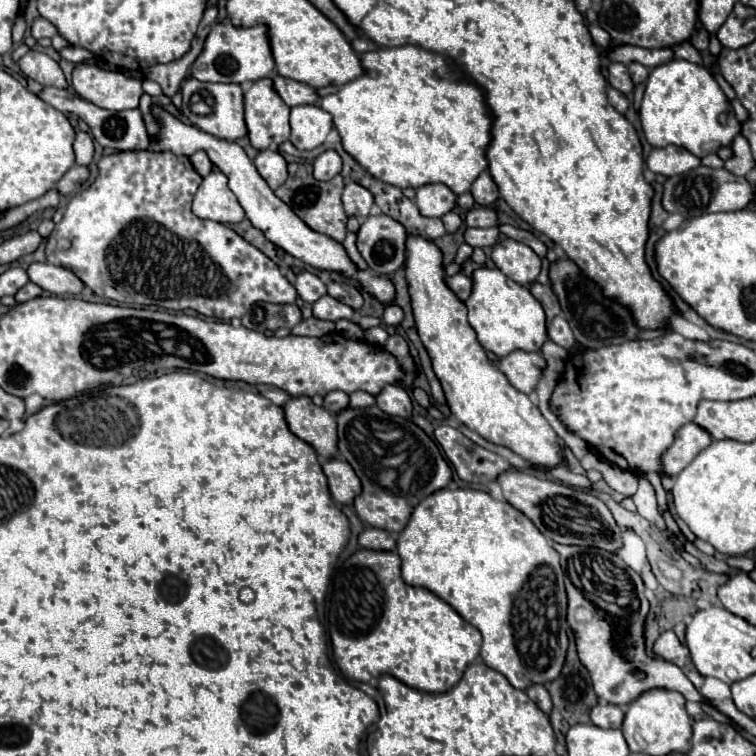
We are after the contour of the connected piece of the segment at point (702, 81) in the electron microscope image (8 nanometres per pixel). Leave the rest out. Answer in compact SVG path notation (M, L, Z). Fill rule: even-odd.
M670 60L652 68L646 80L640 122L646 140L654 148L676 144L698 158L716 152L722 146L730 146L742 132L742 126L714 76L704 66L686 60Z

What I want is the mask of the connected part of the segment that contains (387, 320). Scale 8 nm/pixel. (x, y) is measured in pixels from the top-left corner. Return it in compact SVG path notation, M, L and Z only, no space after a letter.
M388 304L384 310L384 316L382 316L384 324L388 324L388 326L398 326L402 322L402 318L404 318L404 312L398 304Z

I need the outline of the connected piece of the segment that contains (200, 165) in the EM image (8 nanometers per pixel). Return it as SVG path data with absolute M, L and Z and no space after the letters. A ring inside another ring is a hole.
M196 152L190 156L190 162L194 166L194 170L200 174L200 176L206 176L210 170L212 170L212 164L208 160L208 156L204 152Z

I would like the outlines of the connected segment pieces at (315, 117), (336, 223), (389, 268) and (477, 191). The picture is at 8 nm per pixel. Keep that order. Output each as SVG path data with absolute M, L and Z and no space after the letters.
M318 104L294 106L290 112L290 142L298 150L314 150L332 130L332 116Z
M294 162L294 164L288 166L288 172L290 172L288 180L282 186L278 186L274 190L274 194L284 204L288 204L294 210L294 214L308 228L312 228L312 230L316 230L316 232L320 232L324 236L330 236L332 240L336 240L336 242L342 244L344 236L348 232L346 230L348 216L346 216L346 212L342 208L342 200L340 200L342 188L344 188L342 176L336 176L336 178L328 180L328 182L318 182L318 180L314 180L314 176L312 176L312 164L308 164L308 162Z
M368 216L358 230L358 250L376 274L396 272L406 258L406 228L386 216Z
M482 172L482 174L474 180L470 192L472 192L476 204L480 204L480 206L490 206L490 204L494 204L494 200L498 198L498 186L492 182L492 178L490 178L488 172Z

